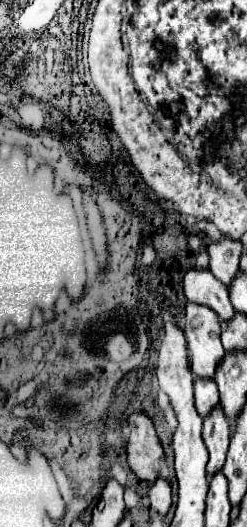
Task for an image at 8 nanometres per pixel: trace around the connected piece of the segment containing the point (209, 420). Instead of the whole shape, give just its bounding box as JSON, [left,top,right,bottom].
[202,404,230,474]

